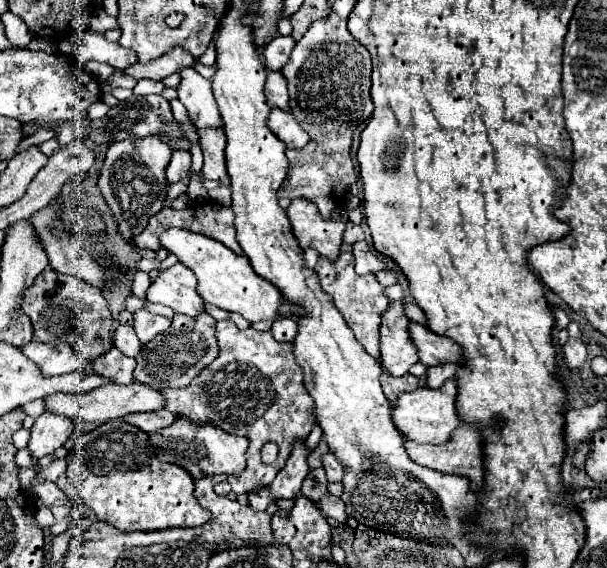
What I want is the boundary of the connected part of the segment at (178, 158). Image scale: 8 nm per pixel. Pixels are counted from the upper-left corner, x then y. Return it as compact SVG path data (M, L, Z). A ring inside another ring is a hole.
M174 151L172 161L166 169L166 179L168 183L176 183L188 175L190 169L190 151Z

